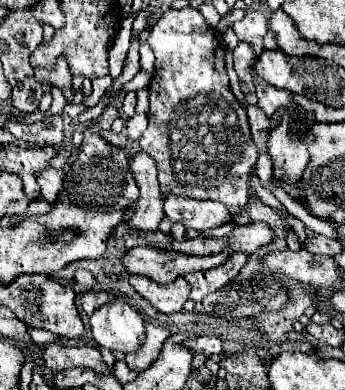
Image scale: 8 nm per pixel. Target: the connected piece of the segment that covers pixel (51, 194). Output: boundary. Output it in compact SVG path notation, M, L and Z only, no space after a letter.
M46 168L46 170L38 172L36 178L38 178L44 200L48 200L48 202L56 200L58 194L60 194L60 188L64 188L64 170Z

